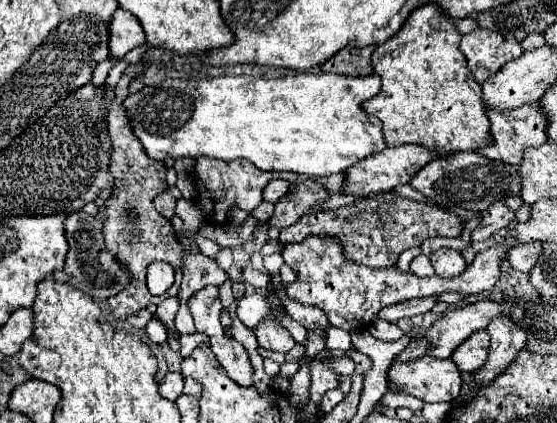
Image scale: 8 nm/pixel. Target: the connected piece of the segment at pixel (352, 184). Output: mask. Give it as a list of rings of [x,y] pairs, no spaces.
[[[406,144],[400,148],[386,148],[380,154],[374,154],[370,158],[350,166],[348,170],[344,170],[342,192],[352,194],[352,196],[370,196],[370,194],[378,194],[378,192],[390,192],[398,184],[408,184],[410,178],[418,172],[418,168],[426,166],[436,156],[438,156],[436,152],[428,152],[422,146],[414,146],[414,144]]]

